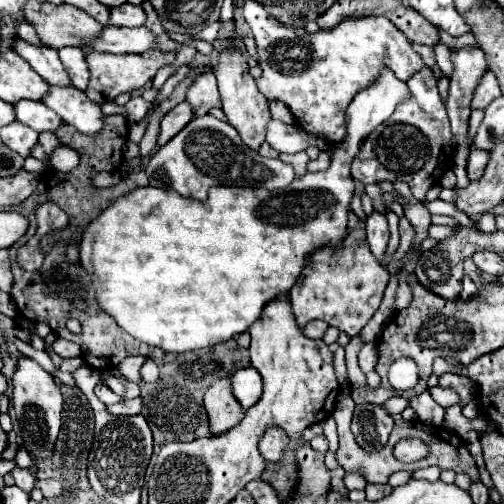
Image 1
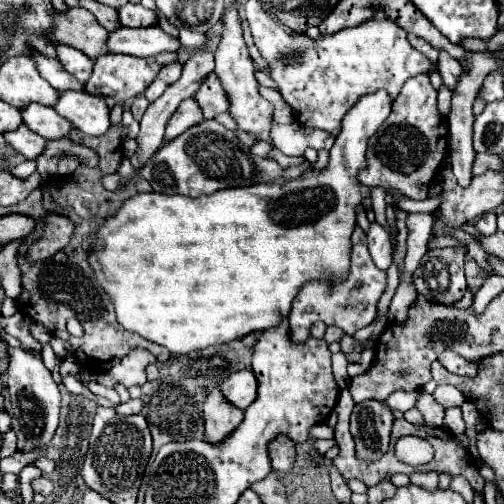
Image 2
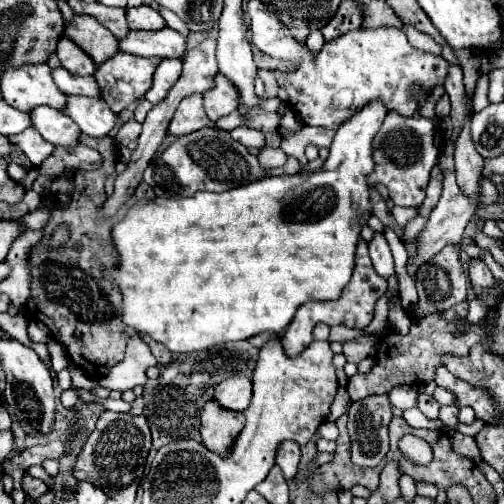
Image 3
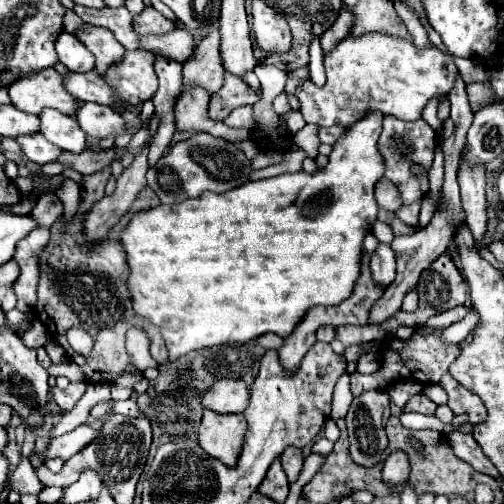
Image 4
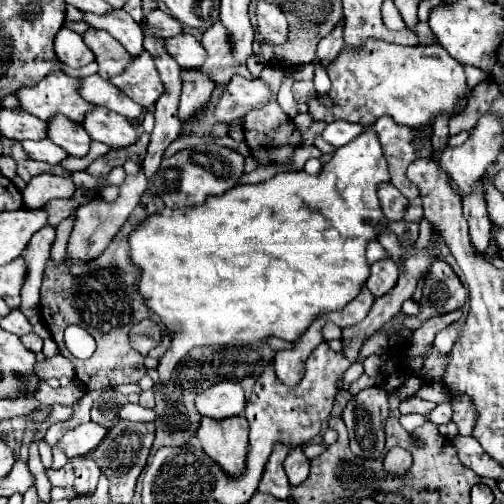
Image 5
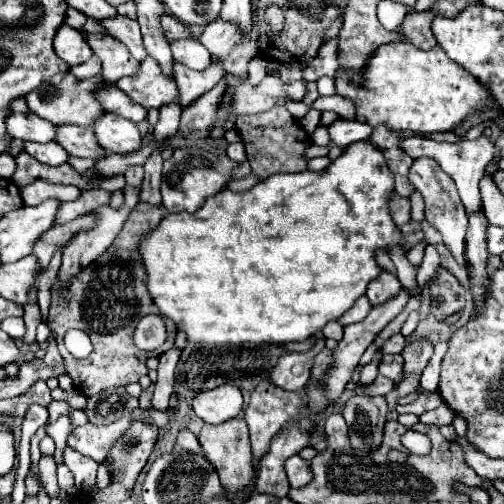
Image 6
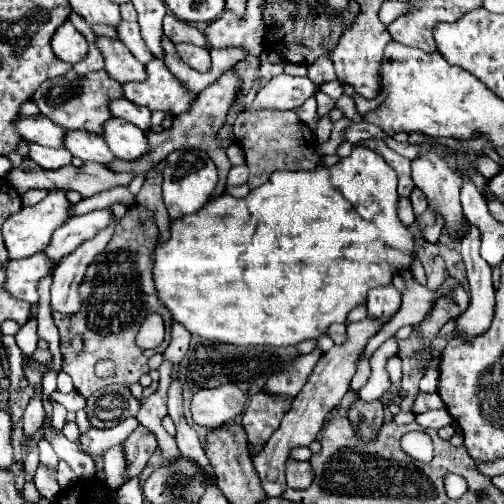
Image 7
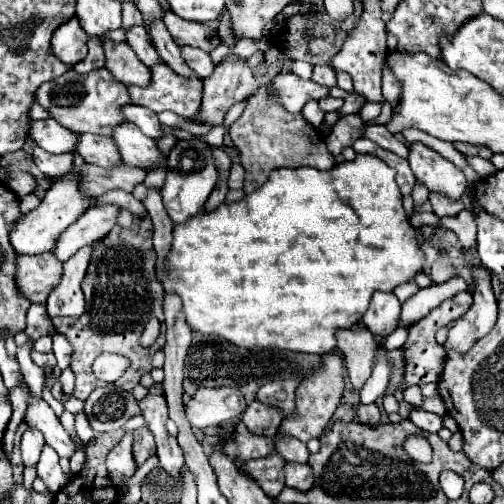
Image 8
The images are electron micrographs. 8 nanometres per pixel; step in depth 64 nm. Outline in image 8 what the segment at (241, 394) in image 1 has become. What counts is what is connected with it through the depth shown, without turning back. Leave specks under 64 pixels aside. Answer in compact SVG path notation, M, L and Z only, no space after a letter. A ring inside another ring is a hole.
M200 388L190 398L186 406L186 416L194 428L208 428L238 418L244 408L246 402L238 388Z

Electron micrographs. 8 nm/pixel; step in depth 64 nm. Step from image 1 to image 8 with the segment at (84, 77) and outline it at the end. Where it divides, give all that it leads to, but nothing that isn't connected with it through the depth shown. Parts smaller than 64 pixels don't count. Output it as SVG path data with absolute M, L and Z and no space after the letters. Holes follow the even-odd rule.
M70 18L68 22L64 22L52 36L52 52L64 62L74 66L76 62L84 60L88 54L86 48L86 32L80 28L78 18Z

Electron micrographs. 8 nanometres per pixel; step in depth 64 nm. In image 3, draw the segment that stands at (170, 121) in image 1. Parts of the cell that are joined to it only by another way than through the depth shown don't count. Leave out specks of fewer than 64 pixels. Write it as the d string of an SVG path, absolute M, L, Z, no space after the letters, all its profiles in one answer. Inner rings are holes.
M192 94L192 96L186 96L172 122L170 122L170 128L168 128L168 134L170 136L184 136L188 132L194 132L194 130L200 130L204 126L214 126L214 122L208 120L206 112L204 112L204 106L202 106L202 96L200 94Z

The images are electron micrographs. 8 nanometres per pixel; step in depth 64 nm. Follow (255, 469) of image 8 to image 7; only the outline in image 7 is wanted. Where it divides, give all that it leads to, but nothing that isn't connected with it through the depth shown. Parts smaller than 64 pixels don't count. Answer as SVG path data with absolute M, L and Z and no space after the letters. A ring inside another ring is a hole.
M364 318L360 322L348 324L346 326L346 342L332 346L328 352L322 354L322 358L318 360L314 372L310 374L308 382L304 384L304 388L300 390L300 394L294 398L290 412L282 418L280 428L274 432L274 436L268 440L268 444L264 446L264 452L254 456L254 468L260 476L260 484L266 492L266 496L282 496L286 490L286 476L284 476L284 464L290 458L290 452L298 446L308 446L314 442L318 430L322 428L324 420L328 418L330 410L334 410L342 396L348 392L350 388L350 380L356 374L356 366L360 360L360 354L364 350L364 346L368 344L368 340L384 326L384 322L376 320L376 318Z

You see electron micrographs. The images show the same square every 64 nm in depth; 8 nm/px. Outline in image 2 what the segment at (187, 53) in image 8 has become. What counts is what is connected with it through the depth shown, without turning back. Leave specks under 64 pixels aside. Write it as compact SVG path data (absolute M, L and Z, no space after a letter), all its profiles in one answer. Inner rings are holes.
M160 26L152 28L118 28L108 36L108 52L152 56L164 50L178 50L180 42L168 36Z

